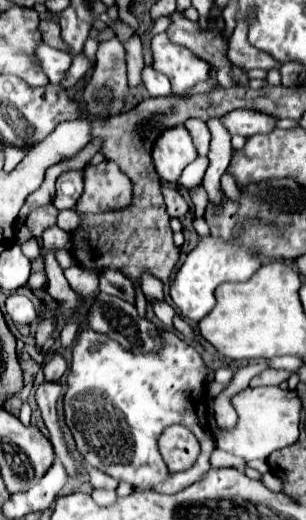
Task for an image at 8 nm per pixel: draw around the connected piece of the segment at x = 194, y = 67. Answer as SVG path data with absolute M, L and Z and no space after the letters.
M166 32L152 38L154 70L168 76L172 82L172 92L176 96L186 96L200 82L210 78L210 66L192 54L186 46L174 44Z

